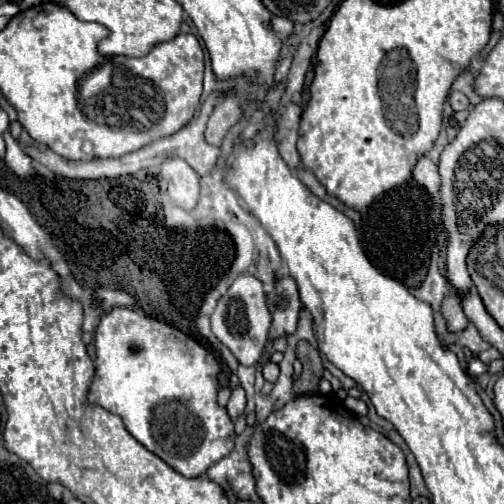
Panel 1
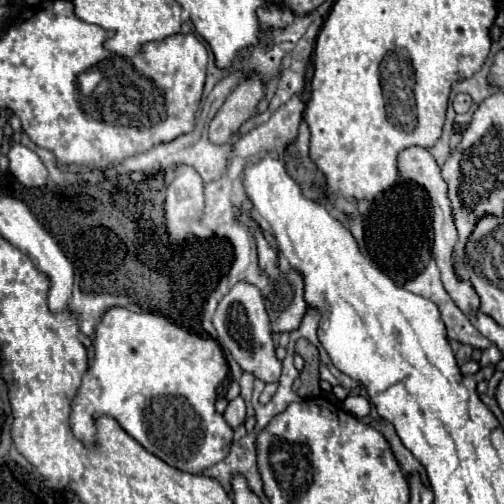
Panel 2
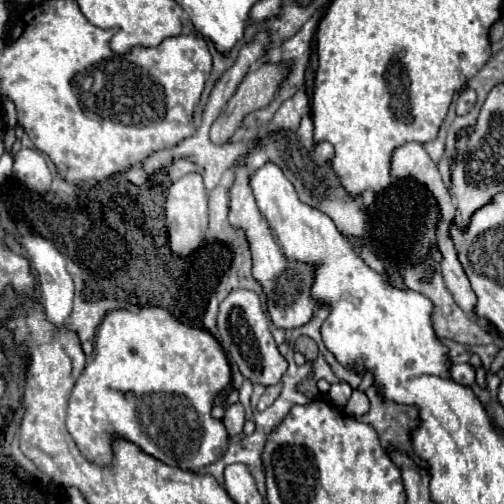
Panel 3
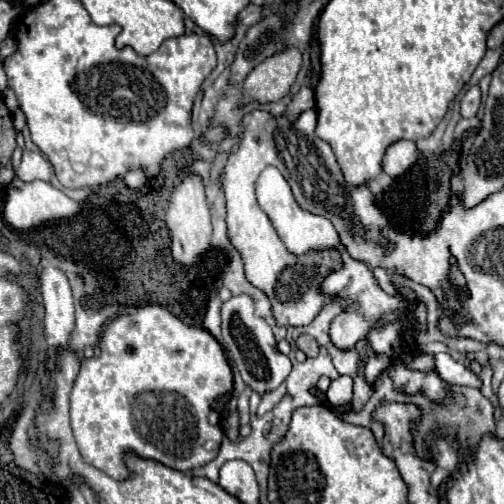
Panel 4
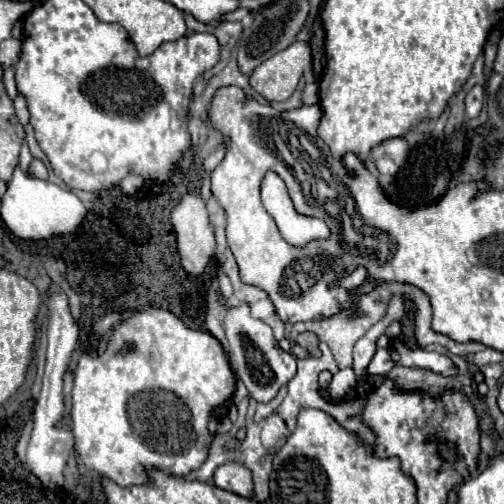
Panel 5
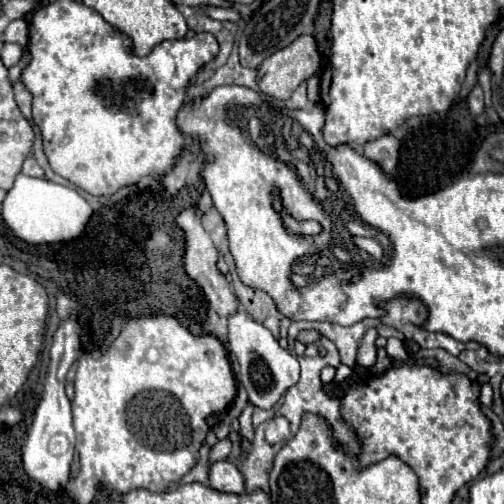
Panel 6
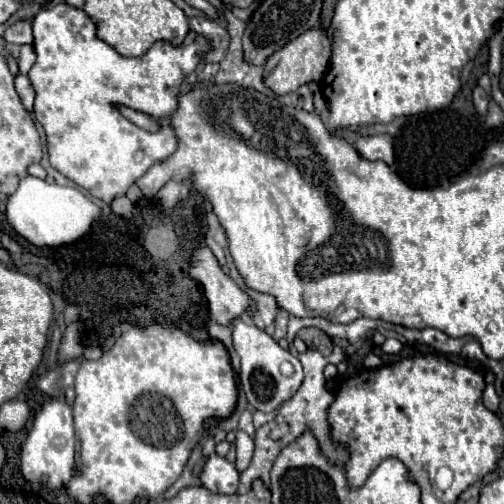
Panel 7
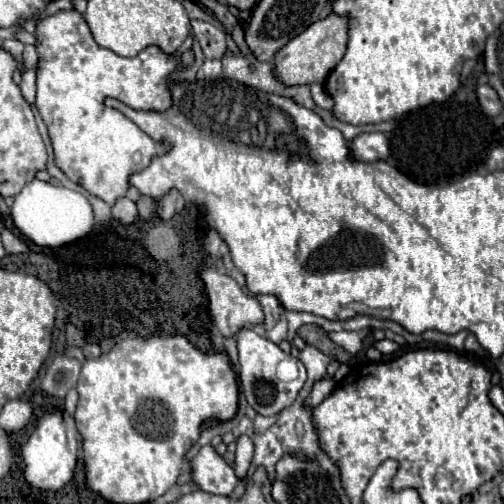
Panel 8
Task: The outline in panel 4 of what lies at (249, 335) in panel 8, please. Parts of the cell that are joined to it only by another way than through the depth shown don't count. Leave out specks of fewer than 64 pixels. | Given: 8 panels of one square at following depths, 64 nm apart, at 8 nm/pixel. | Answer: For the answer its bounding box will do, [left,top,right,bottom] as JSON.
[222,294,292,396]

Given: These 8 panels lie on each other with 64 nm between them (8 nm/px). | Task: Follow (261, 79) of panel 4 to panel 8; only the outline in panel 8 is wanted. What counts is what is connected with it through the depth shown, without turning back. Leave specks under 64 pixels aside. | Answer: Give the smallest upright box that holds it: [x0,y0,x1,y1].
[276,12,348,86]

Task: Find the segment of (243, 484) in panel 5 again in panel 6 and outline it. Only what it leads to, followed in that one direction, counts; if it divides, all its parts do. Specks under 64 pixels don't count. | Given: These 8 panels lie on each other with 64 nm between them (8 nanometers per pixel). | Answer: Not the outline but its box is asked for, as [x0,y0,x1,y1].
[208,460,244,494]

